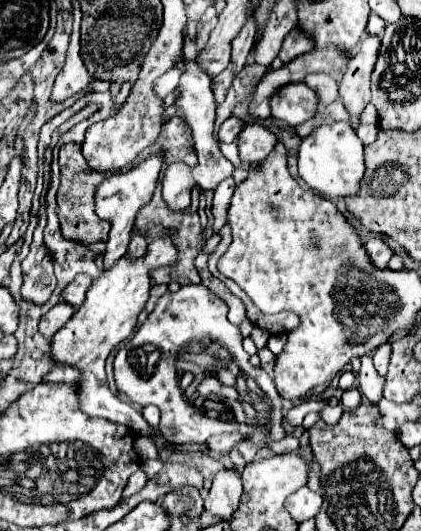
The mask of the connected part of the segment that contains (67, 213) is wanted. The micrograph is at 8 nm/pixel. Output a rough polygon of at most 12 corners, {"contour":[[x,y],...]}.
{"contour":[[80,144],[60,146],[56,202],[66,238],[98,242],[94,194],[110,174],[86,166]]}

